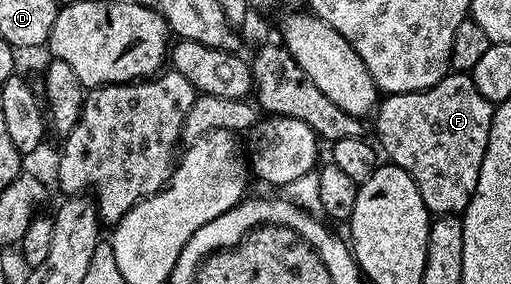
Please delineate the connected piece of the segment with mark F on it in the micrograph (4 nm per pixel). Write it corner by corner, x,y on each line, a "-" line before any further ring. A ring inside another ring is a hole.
452,71
429,89
420,89
417,93
387,94
374,110
375,140
383,156
385,153
391,164
397,165
410,175
410,179
414,179
429,214
460,215
468,208
472,192
478,187
478,171
482,171
493,112
493,102
486,100
478,91
471,75
464,71

